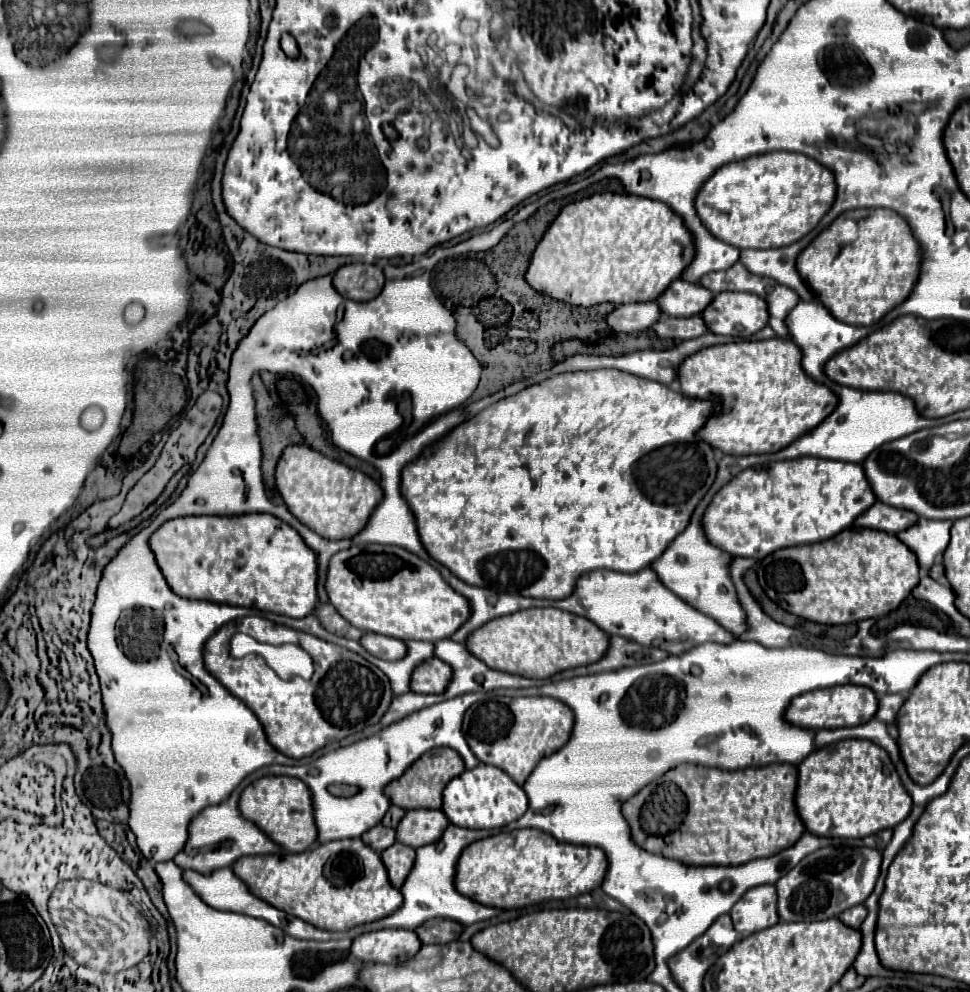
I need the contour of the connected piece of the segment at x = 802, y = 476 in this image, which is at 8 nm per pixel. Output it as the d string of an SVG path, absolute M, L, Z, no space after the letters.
M793 458L793 460L779 460L769 462L763 466L747 468L739 472L733 480L729 480L711 500L703 514L703 530L707 540L721 548L731 556L749 556L755 560L765 558L767 554L797 546L797 544L813 544L823 542L841 530L849 528L853 520L865 512L873 502L875 494L865 478L861 464L851 462L835 462L825 458Z

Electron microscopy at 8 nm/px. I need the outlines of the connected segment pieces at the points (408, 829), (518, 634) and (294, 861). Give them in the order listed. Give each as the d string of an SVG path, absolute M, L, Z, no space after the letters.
M409 810L397 826L397 840L419 848L441 838L447 826L449 820L441 810Z
M527 608L487 622L467 638L465 646L489 668L525 678L551 678L561 670L587 666L603 658L609 648L609 636L583 616L559 608Z
M361 838L319 844L303 854L273 852L265 856L243 856L231 868L243 882L247 882L255 896L287 914L331 932L349 930L385 918L403 902L401 892L387 882L387 870L379 854Z

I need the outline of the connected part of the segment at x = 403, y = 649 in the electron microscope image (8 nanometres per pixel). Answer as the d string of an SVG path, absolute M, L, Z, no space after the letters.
M373 632L363 634L363 638L359 640L359 644L373 656L381 658L381 660L399 660L407 654L407 646L403 640L397 638L389 638L389 636L379 636Z

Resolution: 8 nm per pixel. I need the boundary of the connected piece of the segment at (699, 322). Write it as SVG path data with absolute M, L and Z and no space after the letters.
M663 316L655 326L651 326L657 336L661 338L679 338L679 340L691 340L697 336L703 336L707 332L701 316L689 316L689 318L671 318Z

